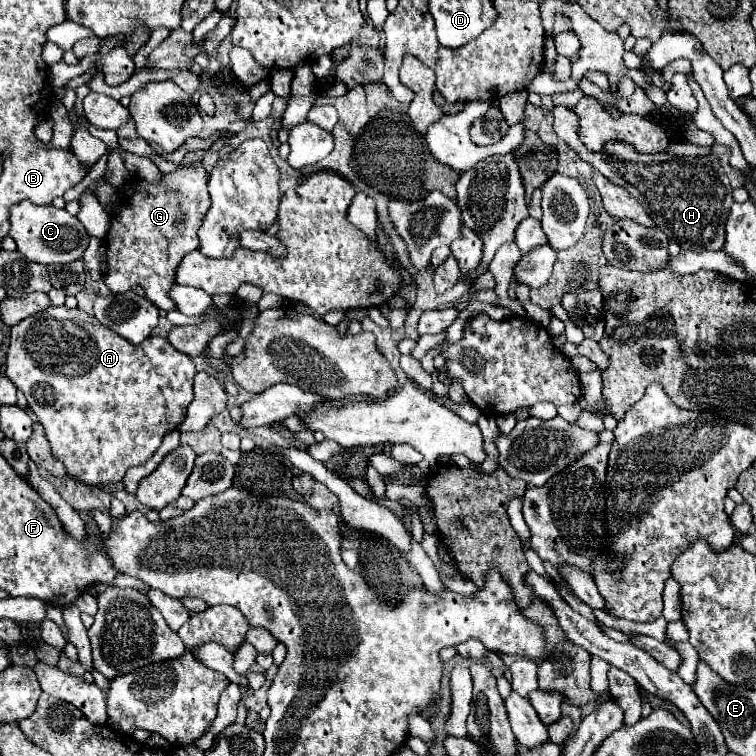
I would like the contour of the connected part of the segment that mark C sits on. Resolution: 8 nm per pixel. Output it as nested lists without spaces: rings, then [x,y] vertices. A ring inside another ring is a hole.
[[[23,200],[11,208],[9,236],[17,242],[17,250],[25,254],[25,258],[39,264],[69,264],[83,258],[83,252],[89,246],[89,234],[75,216],[55,206],[31,204],[29,200]]]

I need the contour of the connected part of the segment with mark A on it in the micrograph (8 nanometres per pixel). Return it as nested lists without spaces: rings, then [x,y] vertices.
[[[49,306],[47,310],[43,310],[39,314],[33,314],[33,316],[25,318],[23,322],[19,322],[11,328],[11,344],[9,344],[9,352],[7,352],[5,376],[25,394],[25,398],[29,402],[29,408],[35,412],[35,416],[39,418],[39,422],[45,430],[45,436],[51,444],[51,450],[53,450],[55,458],[59,458],[65,464],[69,476],[73,476],[75,480],[81,480],[85,484],[115,484],[115,482],[123,480],[125,472],[131,466],[139,466],[139,464],[147,462],[153,456],[153,452],[159,448],[163,436],[167,432],[175,430],[183,422],[187,406],[193,402],[193,362],[191,362],[189,356],[175,350],[169,344],[169,340],[151,336],[151,338],[143,340],[143,344],[135,346],[129,340],[121,338],[117,332],[109,330],[107,326],[101,326],[101,322],[97,322],[97,318],[85,314],[79,308],[69,310],[65,306]]]

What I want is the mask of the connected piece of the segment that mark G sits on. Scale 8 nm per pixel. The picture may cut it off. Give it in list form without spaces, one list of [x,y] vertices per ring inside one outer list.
[[[197,162],[189,168],[179,166],[179,170],[165,174],[163,182],[159,184],[133,180],[131,186],[135,190],[133,198],[121,204],[121,212],[111,220],[111,230],[105,236],[109,256],[109,274],[105,284],[115,294],[139,286],[149,302],[157,304],[157,308],[165,312],[177,310],[169,298],[169,290],[173,284],[177,284],[175,276],[181,258],[199,248],[197,230],[201,228],[209,210],[207,174],[203,164]]]

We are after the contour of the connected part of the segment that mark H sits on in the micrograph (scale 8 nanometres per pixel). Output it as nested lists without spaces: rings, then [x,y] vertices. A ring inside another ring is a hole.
[[[553,108],[555,134],[571,146],[581,160],[599,170],[613,184],[629,190],[633,198],[645,206],[649,216],[657,222],[659,230],[667,234],[669,240],[679,242],[685,250],[705,252],[723,250],[725,246],[725,218],[729,216],[733,204],[733,188],[721,166],[711,166],[707,160],[699,158],[679,158],[673,154],[637,154],[633,146],[625,142],[609,142],[603,154],[589,152],[577,138],[577,116],[567,108]]]

